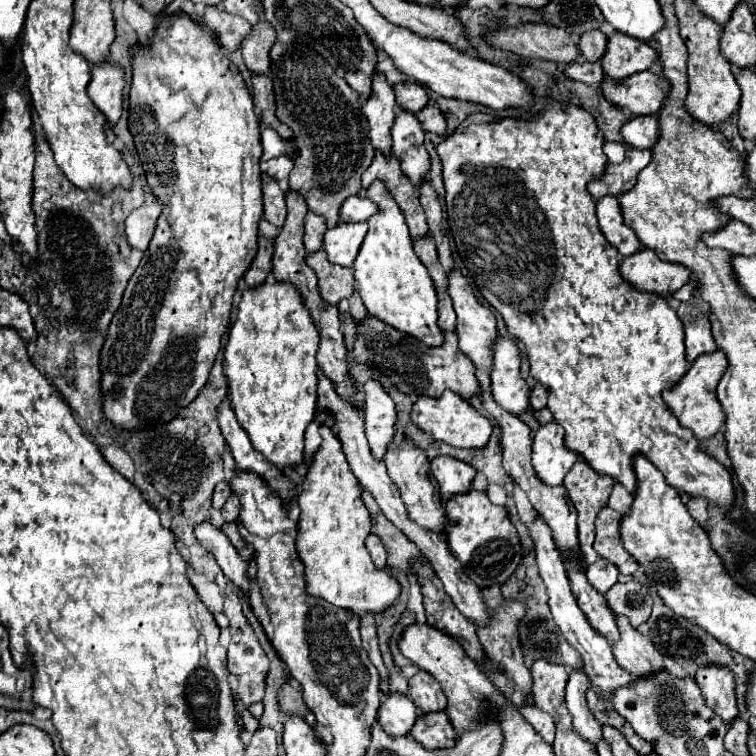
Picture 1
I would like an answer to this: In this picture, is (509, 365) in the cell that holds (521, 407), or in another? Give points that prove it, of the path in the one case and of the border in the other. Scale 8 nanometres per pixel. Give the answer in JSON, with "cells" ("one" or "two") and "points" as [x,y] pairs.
{"cells":"one","points":[[511,403],[502,368]]}

